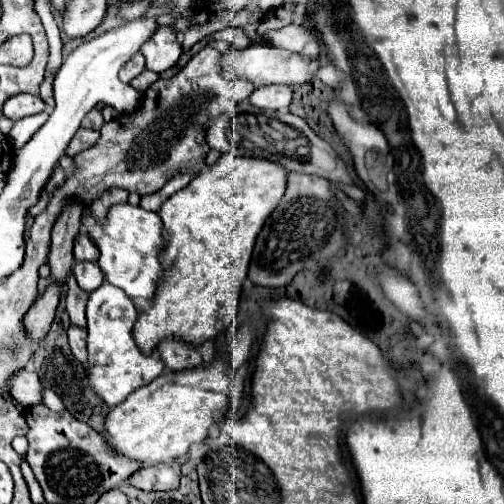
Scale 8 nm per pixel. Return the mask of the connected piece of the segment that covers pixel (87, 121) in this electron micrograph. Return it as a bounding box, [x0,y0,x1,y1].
[81,108,103,130]

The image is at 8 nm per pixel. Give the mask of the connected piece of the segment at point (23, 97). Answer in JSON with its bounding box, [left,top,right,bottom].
[3,94,45,120]

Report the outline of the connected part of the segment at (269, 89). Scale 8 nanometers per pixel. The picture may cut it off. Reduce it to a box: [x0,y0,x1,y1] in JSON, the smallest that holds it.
[251,86,293,110]

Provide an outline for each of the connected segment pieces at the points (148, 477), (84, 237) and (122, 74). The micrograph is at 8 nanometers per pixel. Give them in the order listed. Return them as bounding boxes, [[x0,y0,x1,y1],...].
[[129,464,181,490],[73,234,99,262],[119,54,145,82]]

